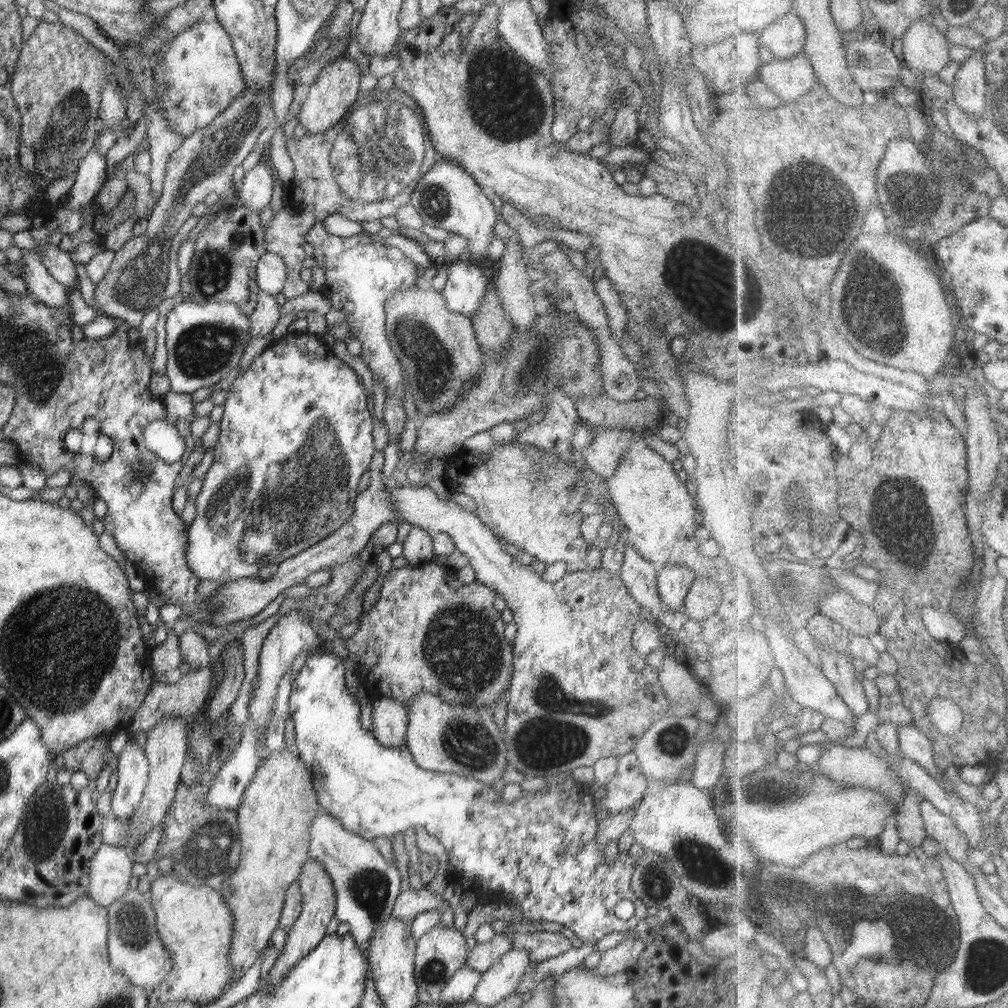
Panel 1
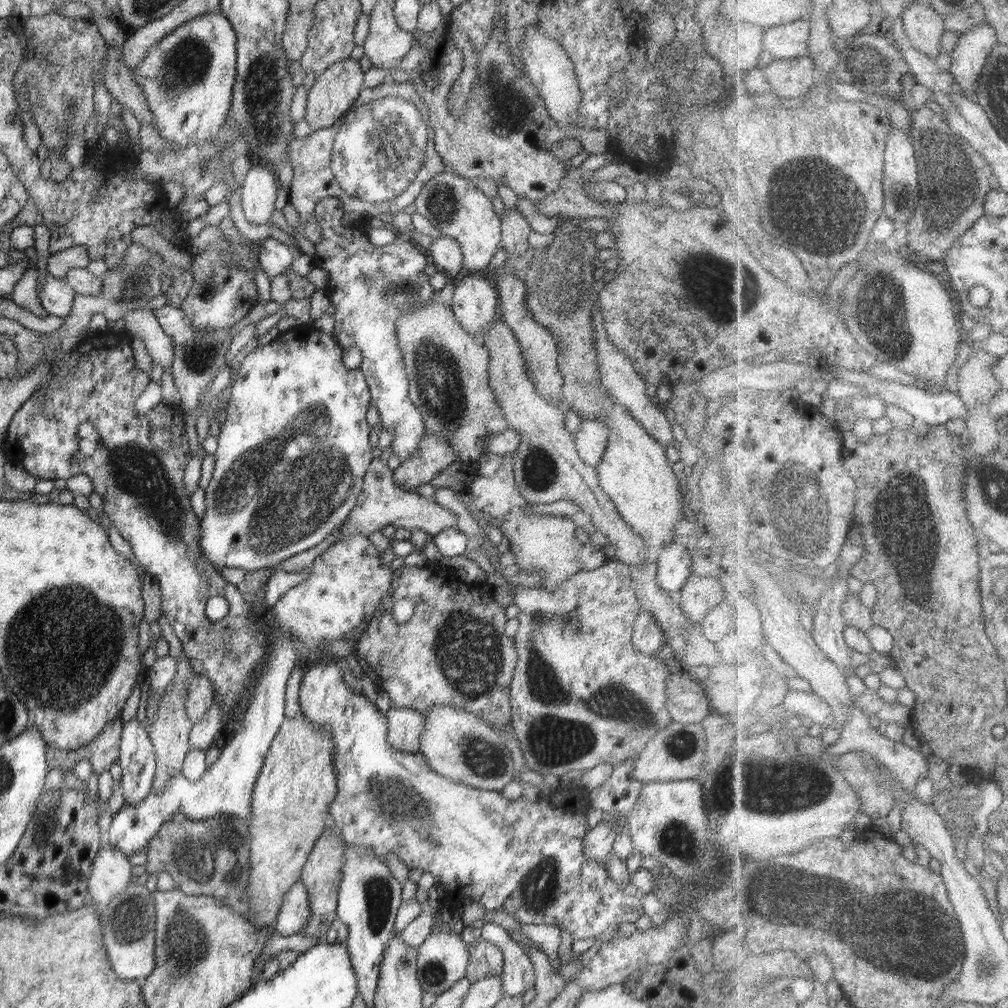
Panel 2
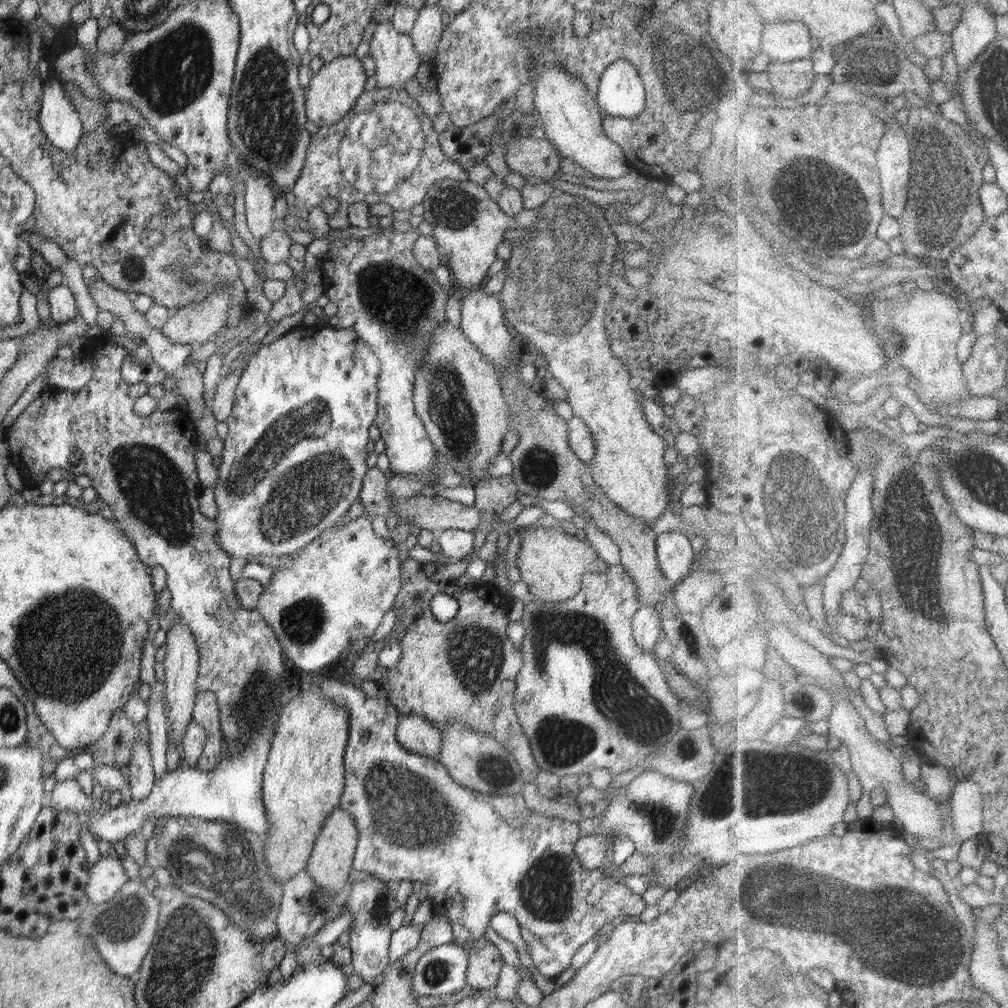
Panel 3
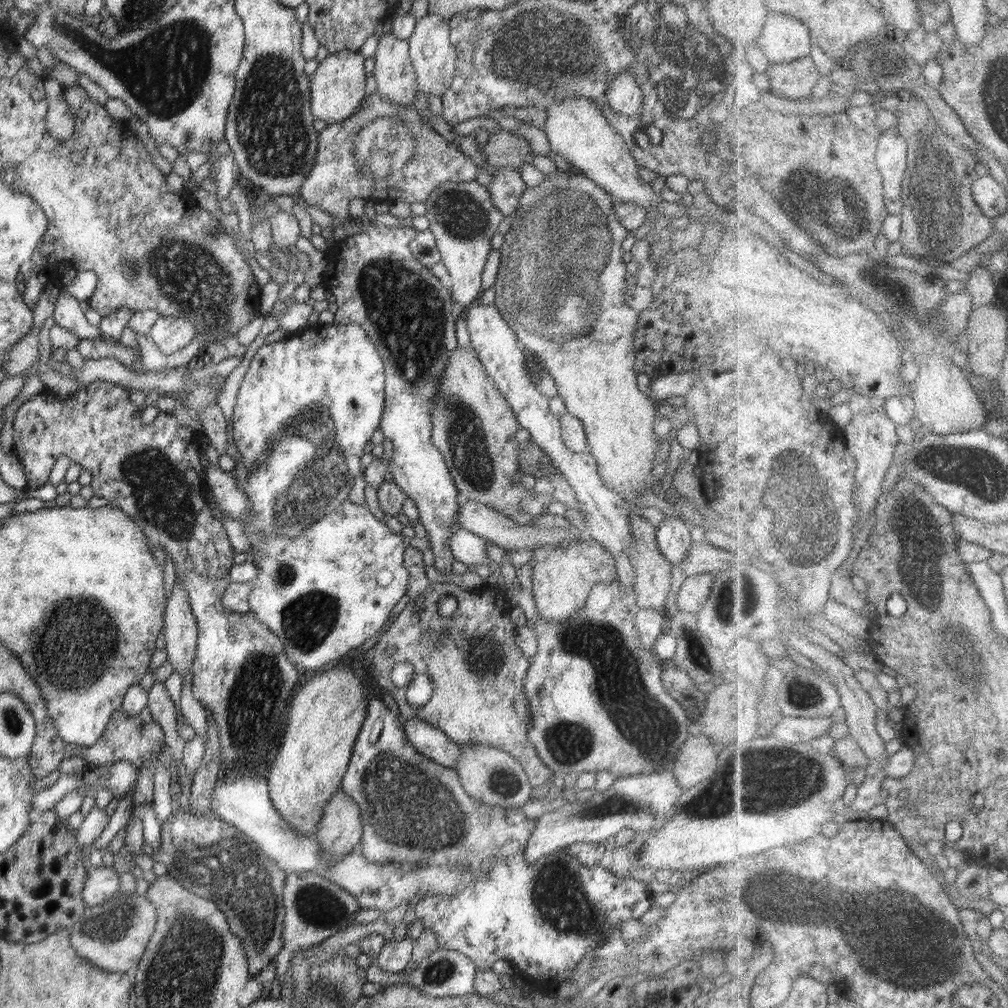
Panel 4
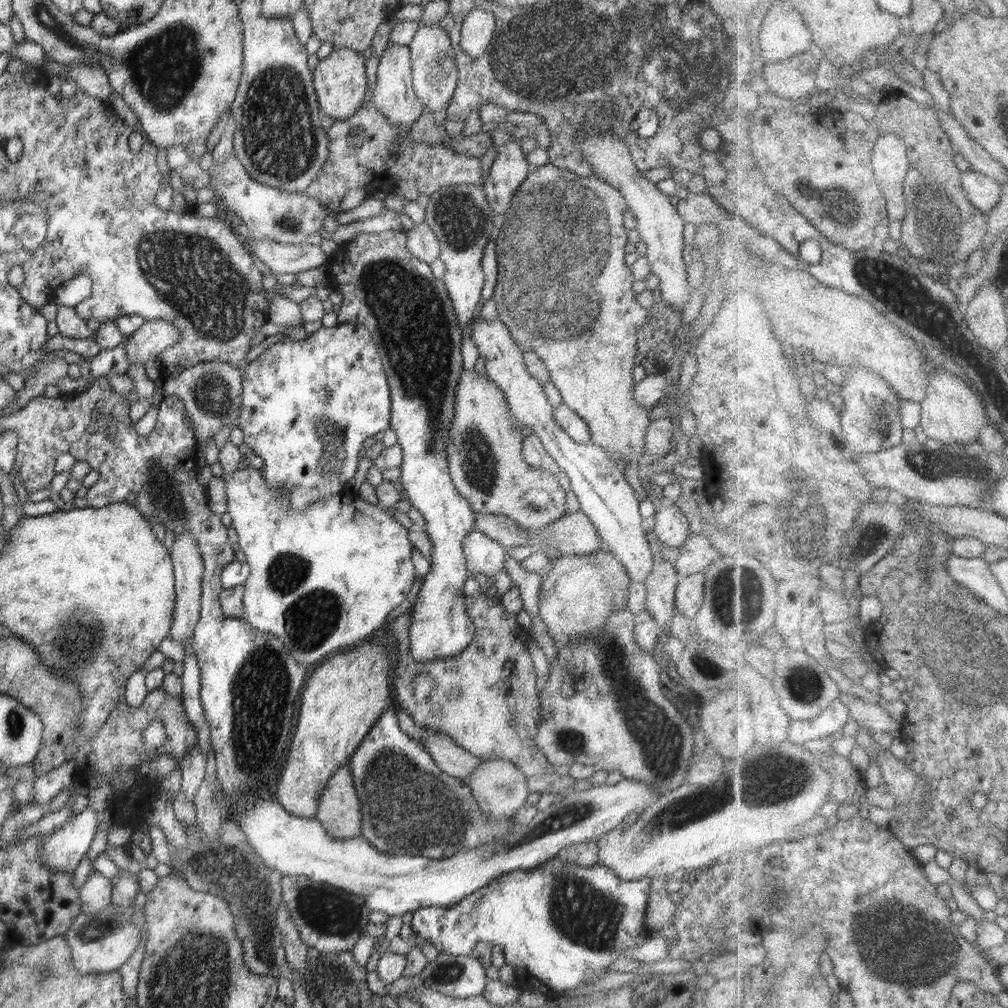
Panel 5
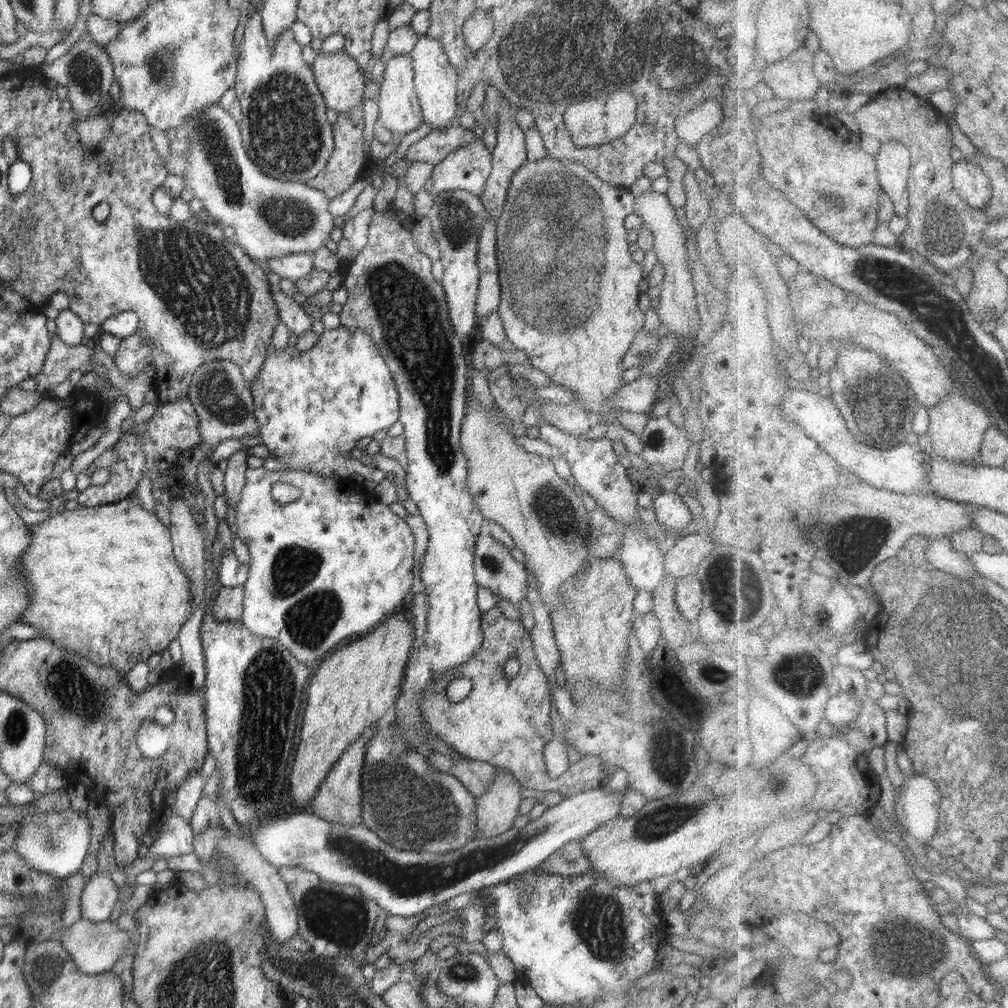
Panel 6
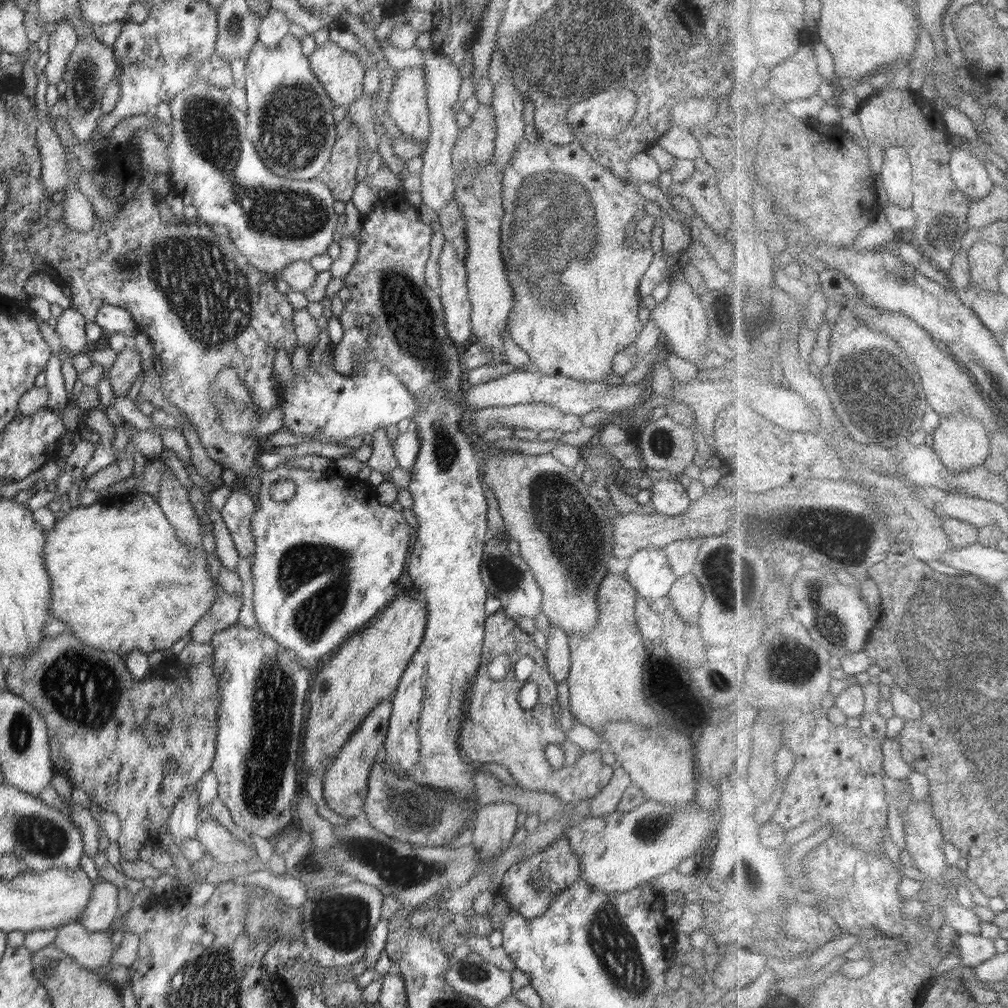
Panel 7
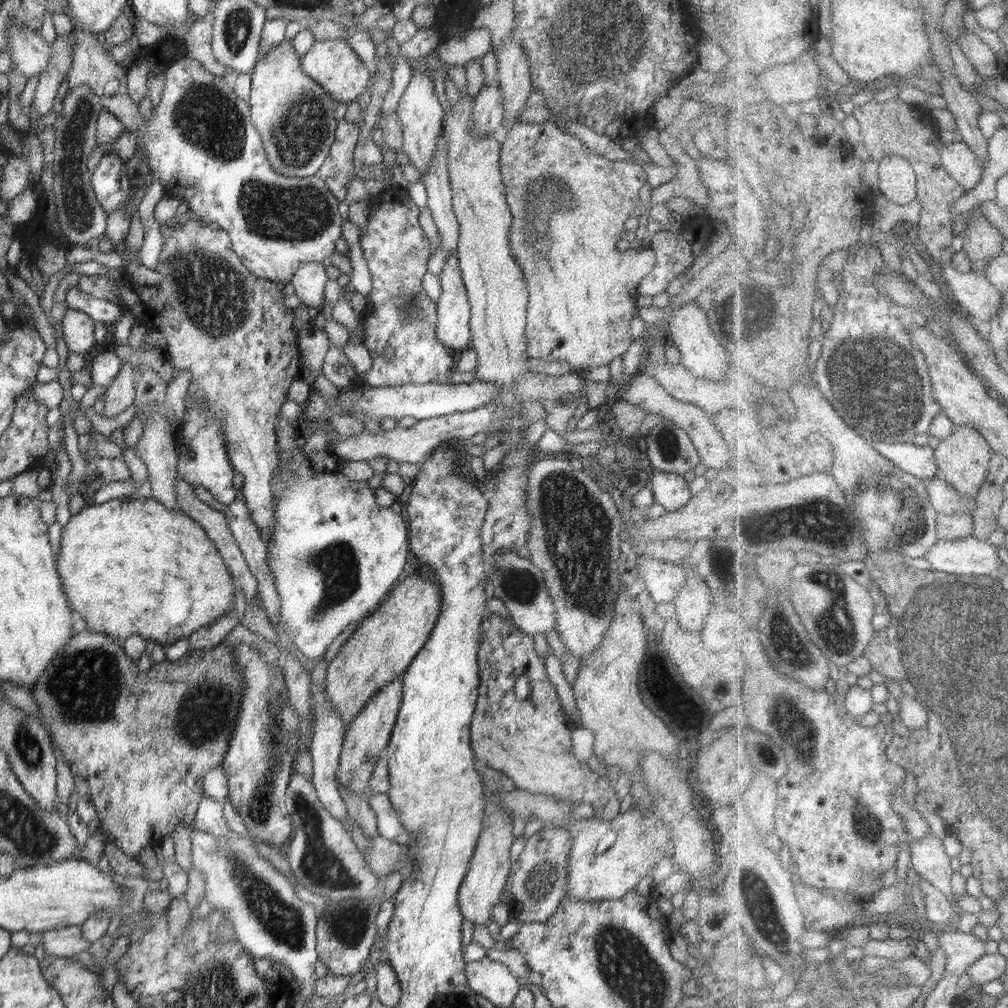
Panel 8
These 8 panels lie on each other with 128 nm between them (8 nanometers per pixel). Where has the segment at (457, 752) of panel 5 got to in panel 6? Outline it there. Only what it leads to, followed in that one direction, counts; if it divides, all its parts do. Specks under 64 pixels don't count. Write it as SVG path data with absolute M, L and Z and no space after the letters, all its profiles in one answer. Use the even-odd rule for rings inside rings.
M462 756L450 768L449 773L463 782L466 788L469 788L470 792L478 797L490 788L490 784L494 782L497 769L492 764Z

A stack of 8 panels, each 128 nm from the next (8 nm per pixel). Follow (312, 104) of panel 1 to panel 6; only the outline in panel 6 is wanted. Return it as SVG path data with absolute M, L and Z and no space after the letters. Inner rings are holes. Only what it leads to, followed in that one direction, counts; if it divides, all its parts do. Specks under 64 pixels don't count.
M344 48L333 49L330 54L319 52L311 67L317 87L320 89L322 97L324 97L326 108L331 108L340 114L351 111L354 107L363 104L366 73Z

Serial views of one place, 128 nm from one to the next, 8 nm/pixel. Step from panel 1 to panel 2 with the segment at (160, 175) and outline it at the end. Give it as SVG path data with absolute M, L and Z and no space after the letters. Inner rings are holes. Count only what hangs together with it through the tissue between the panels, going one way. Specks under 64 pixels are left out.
M107 45L106 65L104 65L104 86L110 96L128 108L141 123L156 124L154 116L146 104L146 96L142 88L135 83L128 67L122 63L122 51Z

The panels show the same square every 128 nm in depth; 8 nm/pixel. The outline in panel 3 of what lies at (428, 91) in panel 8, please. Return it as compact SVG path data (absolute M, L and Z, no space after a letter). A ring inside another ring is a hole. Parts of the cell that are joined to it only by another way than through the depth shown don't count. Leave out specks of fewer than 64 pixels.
M387 15L377 24L369 46L368 55L375 60L376 88L405 89L422 64L411 36L398 32Z

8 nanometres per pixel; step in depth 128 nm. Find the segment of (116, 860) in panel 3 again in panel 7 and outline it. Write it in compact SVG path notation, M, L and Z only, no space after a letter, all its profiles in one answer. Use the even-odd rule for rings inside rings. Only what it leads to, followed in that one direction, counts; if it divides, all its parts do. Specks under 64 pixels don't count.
M110 882L96 884L88 906L78 922L88 932L106 932L114 922L118 909L119 889Z

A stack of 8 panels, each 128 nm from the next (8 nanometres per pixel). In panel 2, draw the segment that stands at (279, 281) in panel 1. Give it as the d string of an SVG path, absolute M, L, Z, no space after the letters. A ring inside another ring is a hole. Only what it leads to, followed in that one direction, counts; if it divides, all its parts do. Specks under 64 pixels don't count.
M269 236L258 253L258 261L264 272L272 280L272 277L285 274L295 256L296 254L288 248L288 245Z

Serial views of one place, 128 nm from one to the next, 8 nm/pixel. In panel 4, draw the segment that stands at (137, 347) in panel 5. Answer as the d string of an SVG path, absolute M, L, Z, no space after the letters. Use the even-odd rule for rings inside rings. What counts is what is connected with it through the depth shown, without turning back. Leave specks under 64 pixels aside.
M158 317L155 325L148 330L147 338L154 342L154 345L165 355L169 356L175 354L178 350L181 350L191 344L191 341L197 336L196 330L193 325L188 322L188 318L178 317Z

